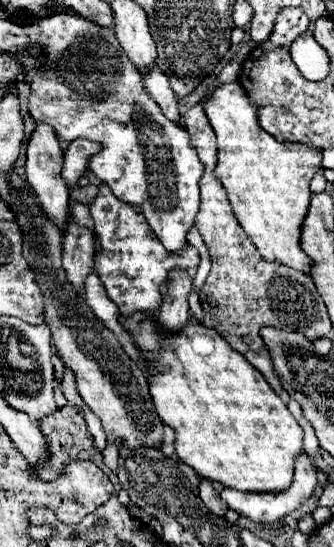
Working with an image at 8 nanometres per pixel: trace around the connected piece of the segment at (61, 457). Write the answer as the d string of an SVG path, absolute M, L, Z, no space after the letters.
M64 406L58 408L54 414L50 414L48 418L44 418L40 424L40 430L46 434L48 442L50 442L50 452L52 452L52 462L50 464L42 464L38 466L38 476L44 480L54 480L60 476L60 472L64 470L66 462L74 462L74 460L90 460L94 462L100 470L106 468L104 460L102 460L102 452L94 446L94 438L88 432L86 420L84 416L74 408L74 406Z

